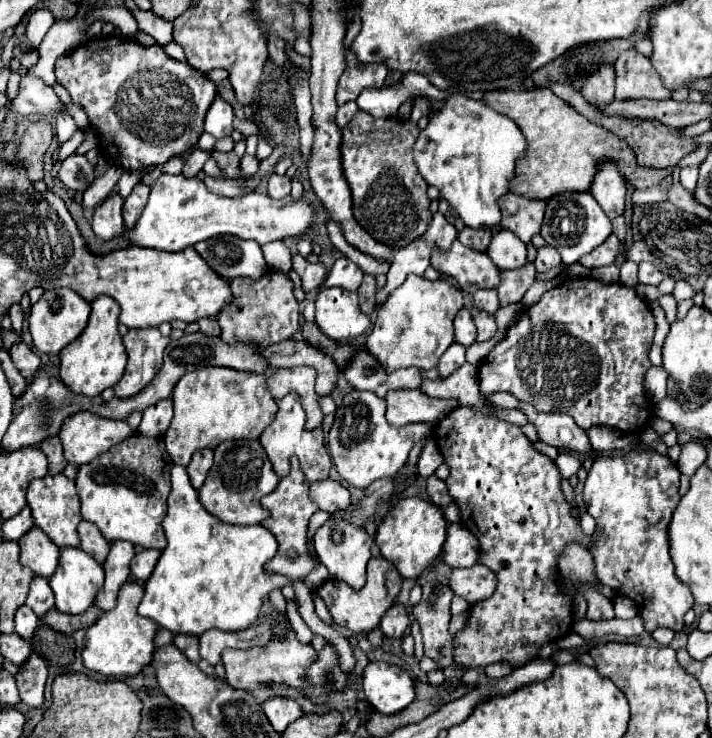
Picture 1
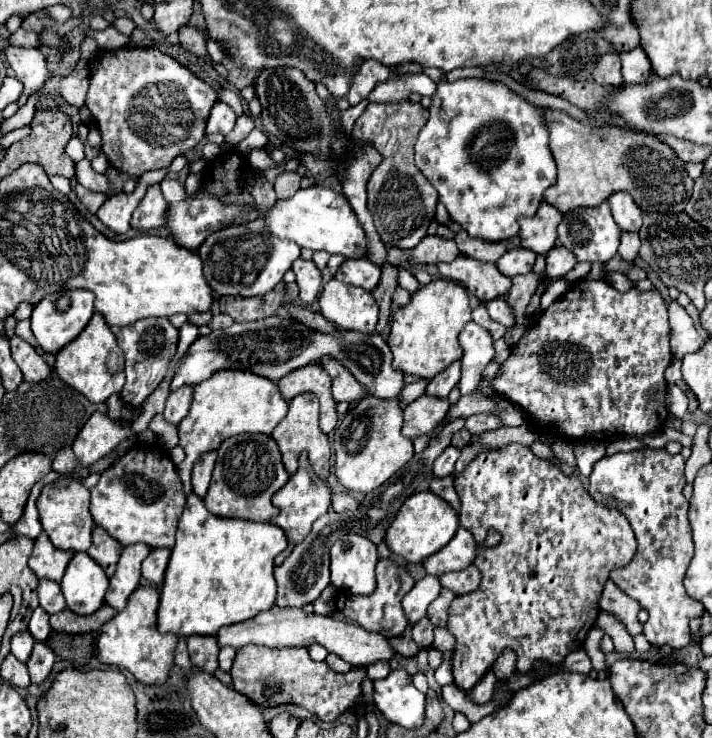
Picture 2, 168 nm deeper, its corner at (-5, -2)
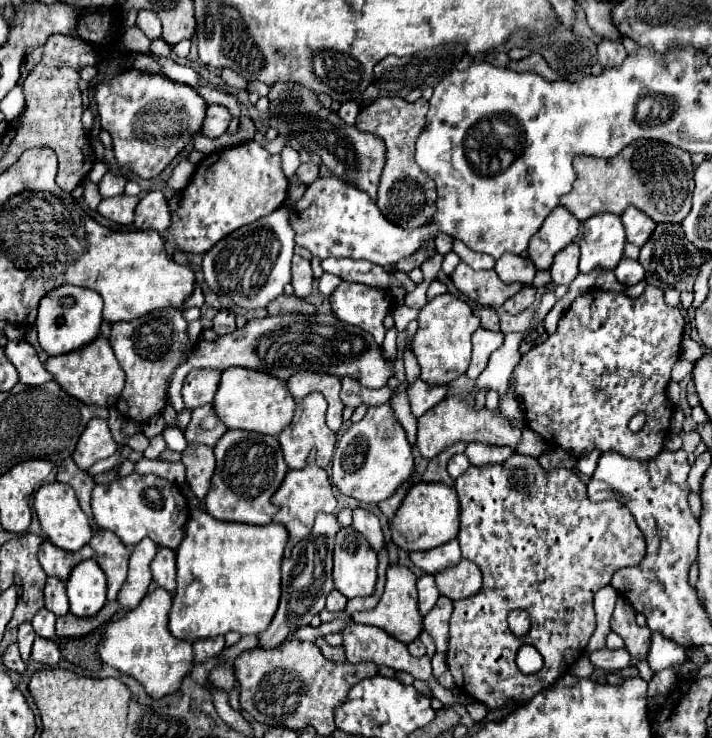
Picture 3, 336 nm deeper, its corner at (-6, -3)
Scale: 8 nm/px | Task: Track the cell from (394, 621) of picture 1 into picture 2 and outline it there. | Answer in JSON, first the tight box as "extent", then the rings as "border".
{"extent":[402,576,442,624],"border":[[[424,576],[416,582],[416,586],[402,598],[402,606],[410,618],[410,624],[416,624],[426,616],[428,604],[440,594],[440,590],[442,586],[436,576]]]}

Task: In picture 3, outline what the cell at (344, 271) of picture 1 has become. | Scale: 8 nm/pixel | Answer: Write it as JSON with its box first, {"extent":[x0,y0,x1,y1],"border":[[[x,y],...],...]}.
{"extent":[321,259,389,291],"border":[[[323,259],[321,267],[325,269],[325,273],[333,273],[333,275],[341,277],[343,281],[361,283],[367,287],[383,289],[383,291],[389,289],[387,271],[364,259],[357,261],[355,259]]]}

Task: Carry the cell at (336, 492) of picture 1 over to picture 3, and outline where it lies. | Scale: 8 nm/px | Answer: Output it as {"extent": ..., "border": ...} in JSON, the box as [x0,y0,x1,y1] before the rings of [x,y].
{"extent":[351,507,385,551],"border":[[[355,507],[351,511],[353,511],[351,527],[355,531],[359,531],[375,551],[381,551],[383,545],[385,545],[385,539],[383,539],[383,531],[381,531],[377,515],[373,515],[371,511],[367,511],[363,507]]]}

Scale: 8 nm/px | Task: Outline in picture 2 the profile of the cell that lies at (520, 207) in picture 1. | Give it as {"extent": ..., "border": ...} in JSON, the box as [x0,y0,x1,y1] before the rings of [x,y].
{"extent":[520,204,562,254],"border":[[[542,204],[532,218],[520,218],[520,242],[526,250],[534,254],[548,254],[548,250],[556,244],[558,238],[558,222],[562,222],[562,214],[550,206]]]}

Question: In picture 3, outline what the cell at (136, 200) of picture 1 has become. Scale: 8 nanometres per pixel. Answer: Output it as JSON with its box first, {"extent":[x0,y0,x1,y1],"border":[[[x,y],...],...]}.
{"extent":[133,191,171,235],"border":[[[161,191],[147,193],[137,205],[133,225],[137,229],[153,229],[163,235],[171,225],[171,211],[167,205],[167,197]]]}

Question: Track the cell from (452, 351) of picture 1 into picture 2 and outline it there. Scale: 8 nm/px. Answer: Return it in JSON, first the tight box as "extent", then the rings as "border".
{"extent":[424,362,460,398],"border":[[[454,362],[450,368],[446,368],[442,374],[438,374],[428,382],[424,394],[434,398],[446,398],[450,390],[458,384],[458,380],[460,380],[460,362]]]}

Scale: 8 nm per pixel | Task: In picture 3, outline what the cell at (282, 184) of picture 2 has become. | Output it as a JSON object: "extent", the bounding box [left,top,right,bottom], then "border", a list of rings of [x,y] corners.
{"extent":[295,161,319,185],"border":[[[309,161],[309,163],[301,163],[295,175],[297,175],[297,179],[299,179],[301,183],[309,185],[309,183],[313,183],[313,181],[317,179],[317,175],[319,175],[319,165],[313,163],[313,161]]]}

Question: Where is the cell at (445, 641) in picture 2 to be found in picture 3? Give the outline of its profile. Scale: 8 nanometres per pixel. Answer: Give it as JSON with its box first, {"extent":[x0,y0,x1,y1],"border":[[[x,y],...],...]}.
{"extent":[339,623,455,705],"border":[[[351,623],[347,625],[343,631],[339,631],[339,635],[343,637],[343,649],[345,649],[345,655],[347,655],[347,661],[349,663],[363,663],[363,661],[373,661],[377,665],[387,665],[387,667],[393,667],[395,671],[407,671],[409,675],[413,675],[415,679],[425,679],[429,681],[429,687],[433,691],[433,695],[443,703],[443,705],[455,705],[455,697],[449,689],[441,687],[439,683],[435,683],[435,677],[431,673],[431,657],[429,655],[423,655],[423,657],[413,657],[409,655],[405,643],[397,641],[395,637],[391,637],[389,633],[385,633],[383,629],[379,627],[373,627],[373,625],[357,625],[357,623]]]}

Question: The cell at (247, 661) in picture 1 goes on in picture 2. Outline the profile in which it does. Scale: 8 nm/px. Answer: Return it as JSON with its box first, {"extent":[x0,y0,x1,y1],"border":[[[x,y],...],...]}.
{"extent":[232,646,366,722],"border":[[[242,646],[232,664],[232,686],[244,694],[256,706],[280,706],[296,704],[316,714],[322,722],[334,722],[340,714],[360,704],[362,680],[366,668],[354,666],[346,674],[338,674],[328,668],[326,662],[314,662],[308,656],[308,648],[300,650],[270,650],[266,646]]]}

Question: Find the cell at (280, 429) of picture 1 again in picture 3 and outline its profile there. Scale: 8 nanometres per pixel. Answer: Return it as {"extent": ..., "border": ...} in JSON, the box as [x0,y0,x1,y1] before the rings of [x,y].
{"extent":[279,393,335,469],"border":[[[309,393],[297,405],[293,421],[279,435],[279,445],[281,445],[281,451],[285,455],[285,463],[289,465],[289,469],[303,469],[311,449],[317,451],[317,465],[321,469],[325,469],[331,463],[331,455],[335,449],[335,433],[325,425],[325,411],[327,411],[327,401],[323,399],[321,393]]]}

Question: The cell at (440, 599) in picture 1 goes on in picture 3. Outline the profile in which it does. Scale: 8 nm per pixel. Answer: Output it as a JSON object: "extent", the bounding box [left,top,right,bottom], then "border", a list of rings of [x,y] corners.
{"extent":[423,597,453,651],"border":[[[439,597],[437,605],[423,617],[423,629],[433,637],[437,651],[447,651],[447,643],[449,643],[449,617],[451,617],[453,605],[451,599],[447,597]]]}

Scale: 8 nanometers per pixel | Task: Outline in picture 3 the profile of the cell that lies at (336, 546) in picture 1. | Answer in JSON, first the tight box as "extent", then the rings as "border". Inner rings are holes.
{"extent":[333,527,377,599],"border":[[[343,527],[337,533],[333,563],[335,589],[347,599],[373,593],[377,583],[377,553],[355,529]],[[347,541],[349,547],[345,547]]]}

